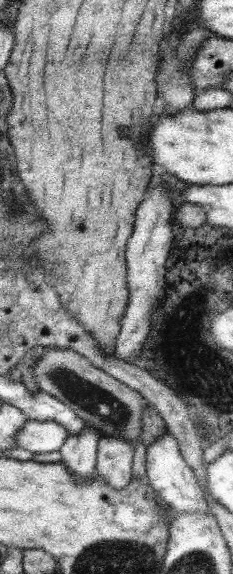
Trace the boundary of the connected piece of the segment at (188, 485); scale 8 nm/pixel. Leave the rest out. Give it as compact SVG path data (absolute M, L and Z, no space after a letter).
M168 434L157 438L145 451L147 485L154 489L156 495L166 502L170 510L176 513L207 513L208 504L204 500L202 487L195 479L193 470L186 465L180 455L176 441Z

